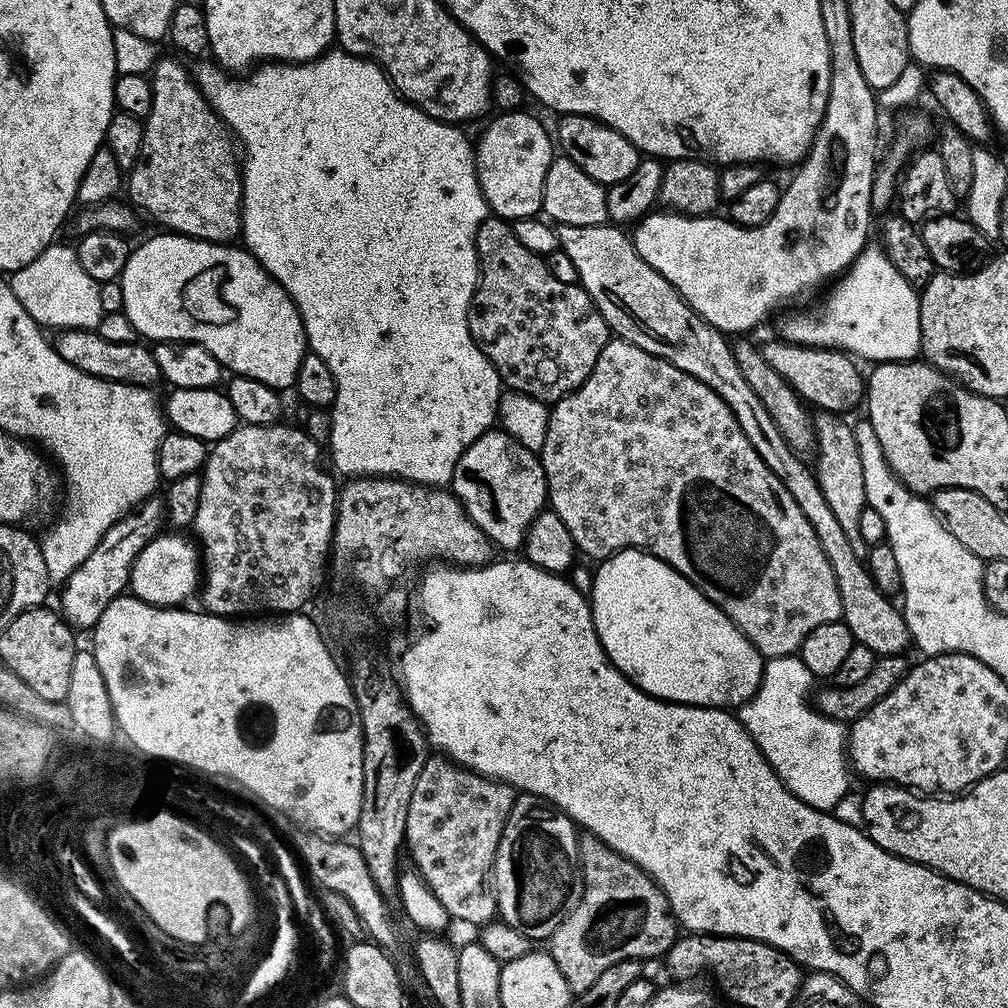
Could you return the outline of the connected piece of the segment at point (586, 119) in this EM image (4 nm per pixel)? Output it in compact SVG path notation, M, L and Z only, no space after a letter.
M564 114L559 117L560 125L554 128L554 140L558 145L559 151L563 155L569 156L575 164L582 166L594 182L605 186L614 182L622 182L634 171L634 166L642 158L641 149L631 144L627 135L616 128L611 128L611 123L597 118L595 115L577 116L575 114Z

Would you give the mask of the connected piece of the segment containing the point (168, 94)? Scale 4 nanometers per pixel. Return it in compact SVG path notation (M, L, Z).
M157 59L151 73L150 79L152 82L152 108L149 110L146 119L144 120L144 137L142 138L142 150L138 162L127 173L126 176L126 196L133 205L141 213L144 212L152 220L157 220L161 224L161 229L167 230L172 234L181 236L193 236L195 240L209 240L212 244L227 244L235 241L241 235L240 230L240 207L242 206L242 198L244 197L244 181L242 179L242 164L238 159L238 152L232 149L234 145L233 137L230 135L229 129L226 127L220 115L208 105L208 100L200 93L200 88L196 84L193 73L188 72L176 60Z

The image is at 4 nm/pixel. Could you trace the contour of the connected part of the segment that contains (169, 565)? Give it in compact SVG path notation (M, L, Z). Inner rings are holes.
M161 534L151 540L134 562L130 592L131 595L137 596L146 604L180 606L185 603L184 599L195 588L197 591L198 581L202 576L202 564L198 559L197 545L191 539L188 541L186 537L182 536L184 534L174 535L178 536Z

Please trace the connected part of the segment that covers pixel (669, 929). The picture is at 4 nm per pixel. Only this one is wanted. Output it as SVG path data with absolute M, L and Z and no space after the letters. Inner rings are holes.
M589 835L580 839L580 874L584 881L584 892L578 906L552 931L546 941L547 951L552 953L558 970L562 970L573 994L590 990L598 974L602 974L602 970L610 970L614 962L643 962L663 957L678 937L676 917L672 915L672 908L662 889L637 864L606 846L606 842L602 842L597 836Z

